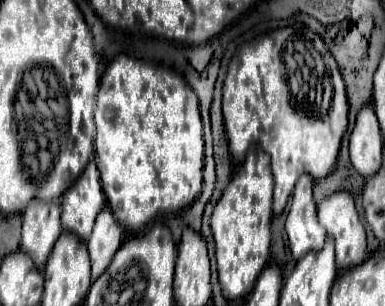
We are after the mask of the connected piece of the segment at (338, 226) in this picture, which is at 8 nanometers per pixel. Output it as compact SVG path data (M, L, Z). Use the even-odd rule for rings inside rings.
M338 191L338 193L332 193L332 195L324 197L318 203L318 221L326 229L326 233L330 237L334 237L336 263L338 263L340 271L348 269L348 267L354 267L356 263L362 263L366 259L366 229L360 223L354 199L352 199L352 195L348 191Z

